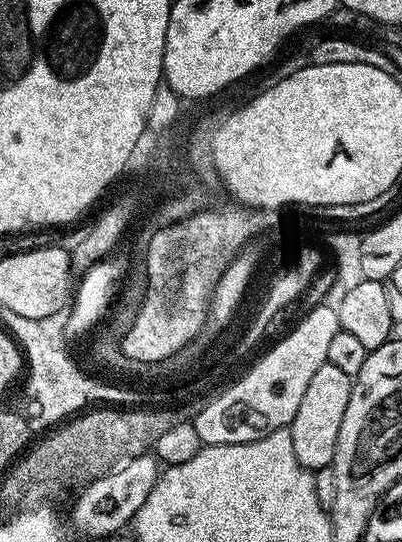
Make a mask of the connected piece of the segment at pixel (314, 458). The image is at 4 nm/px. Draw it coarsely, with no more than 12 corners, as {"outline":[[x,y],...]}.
{"outline":[[328,361],[287,428],[295,457],[332,464],[351,376]]}

